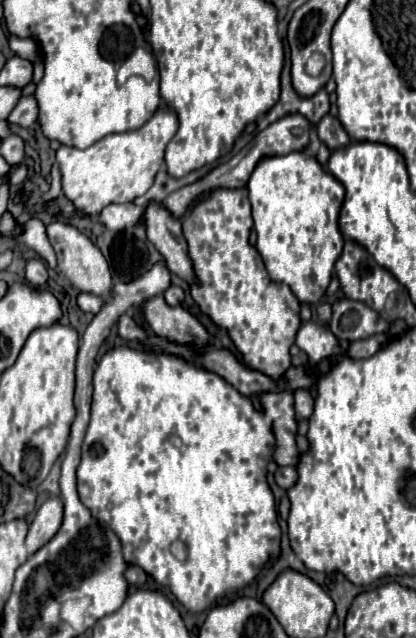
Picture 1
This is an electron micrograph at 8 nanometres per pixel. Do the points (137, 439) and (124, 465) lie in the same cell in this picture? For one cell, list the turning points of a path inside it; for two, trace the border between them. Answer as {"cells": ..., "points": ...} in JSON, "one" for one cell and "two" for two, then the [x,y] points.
{"cells":"one","points":[[122,447]]}

